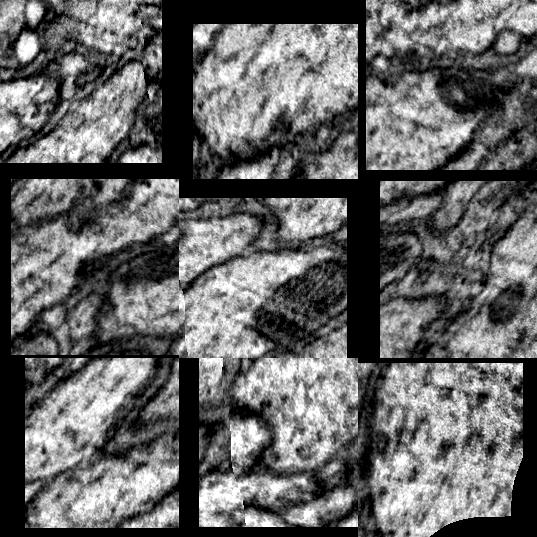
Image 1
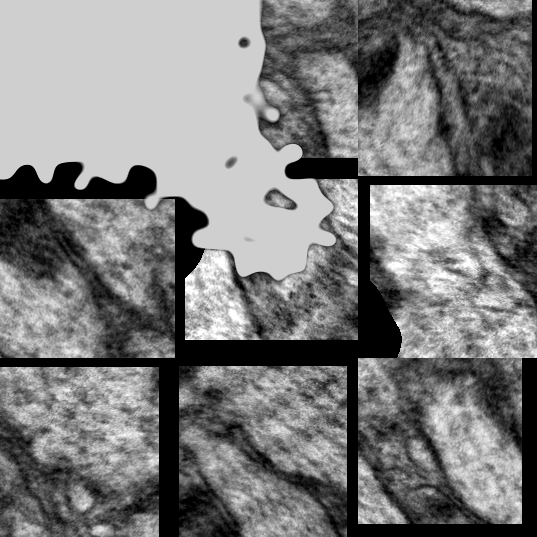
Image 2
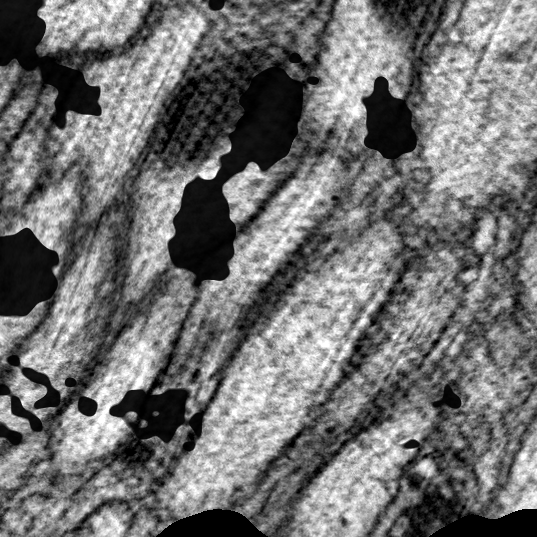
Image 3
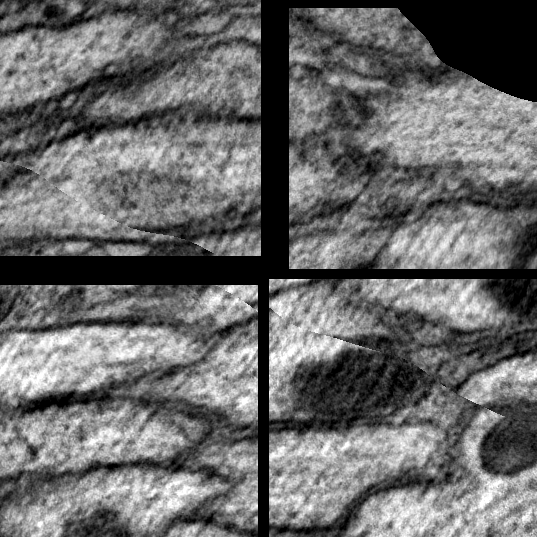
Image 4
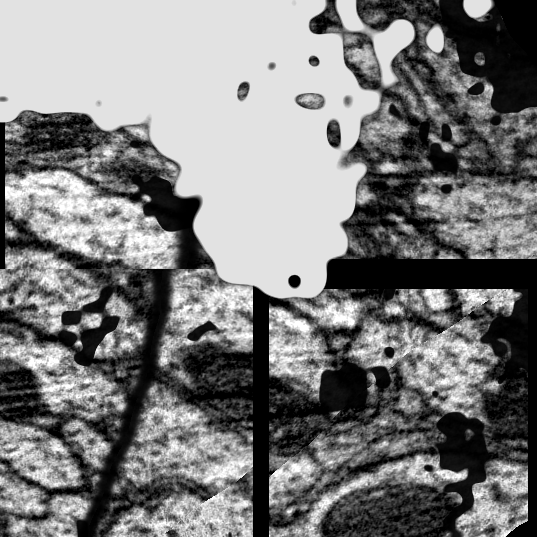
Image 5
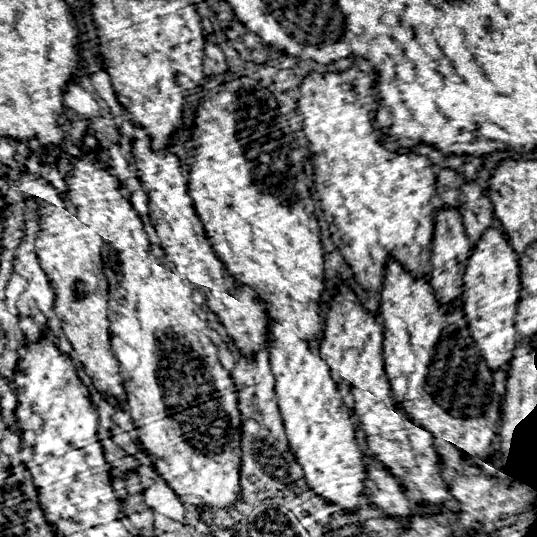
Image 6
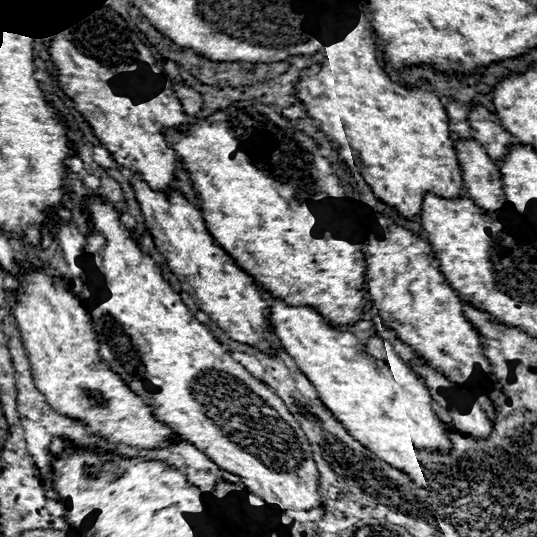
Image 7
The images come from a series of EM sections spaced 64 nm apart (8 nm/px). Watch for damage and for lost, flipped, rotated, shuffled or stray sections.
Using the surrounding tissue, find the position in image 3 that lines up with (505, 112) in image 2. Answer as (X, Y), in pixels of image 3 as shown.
(236, 65)

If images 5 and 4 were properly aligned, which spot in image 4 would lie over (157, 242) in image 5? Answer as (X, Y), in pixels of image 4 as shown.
(141, 351)

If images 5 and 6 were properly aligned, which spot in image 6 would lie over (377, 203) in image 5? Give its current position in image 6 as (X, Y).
(98, 187)

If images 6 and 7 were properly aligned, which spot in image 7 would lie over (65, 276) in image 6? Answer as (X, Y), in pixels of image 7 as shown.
(81, 400)

